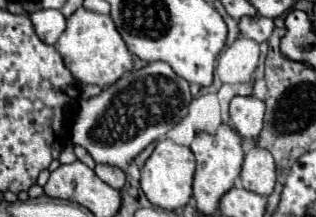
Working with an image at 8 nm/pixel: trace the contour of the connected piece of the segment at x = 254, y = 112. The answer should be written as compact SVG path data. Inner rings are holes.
M234 97L230 101L230 121L238 135L258 141L258 131L262 131L264 103L256 97Z

